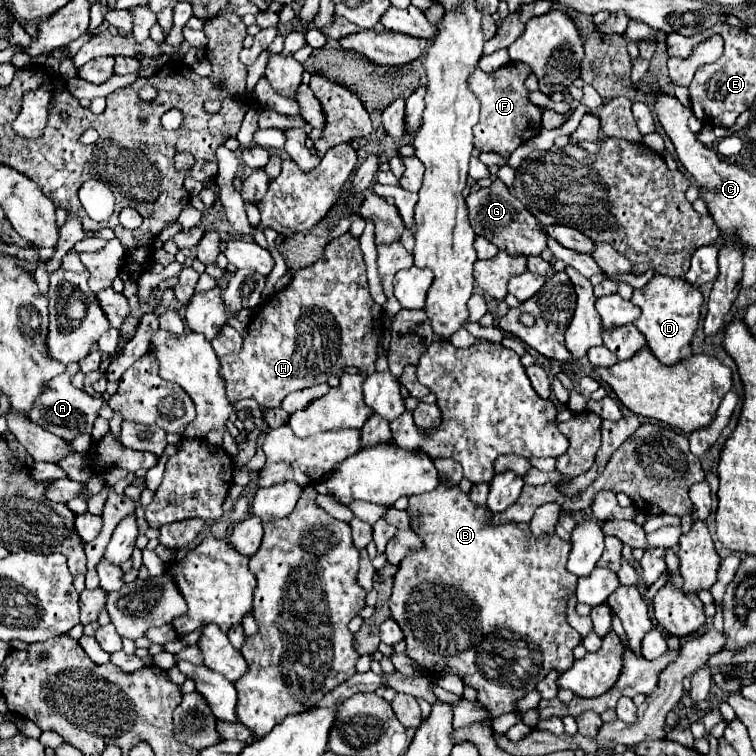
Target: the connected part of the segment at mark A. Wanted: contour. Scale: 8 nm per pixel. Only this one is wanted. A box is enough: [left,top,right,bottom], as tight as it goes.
[28,362,102,441]

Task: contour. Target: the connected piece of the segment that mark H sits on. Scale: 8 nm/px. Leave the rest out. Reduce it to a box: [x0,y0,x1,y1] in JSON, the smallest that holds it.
[220,233,382,409]

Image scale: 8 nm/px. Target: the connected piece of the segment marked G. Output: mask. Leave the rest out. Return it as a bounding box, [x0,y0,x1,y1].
[466,179,546,255]

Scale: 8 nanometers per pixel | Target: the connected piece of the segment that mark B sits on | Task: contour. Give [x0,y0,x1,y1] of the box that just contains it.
[388,481,580,719]

